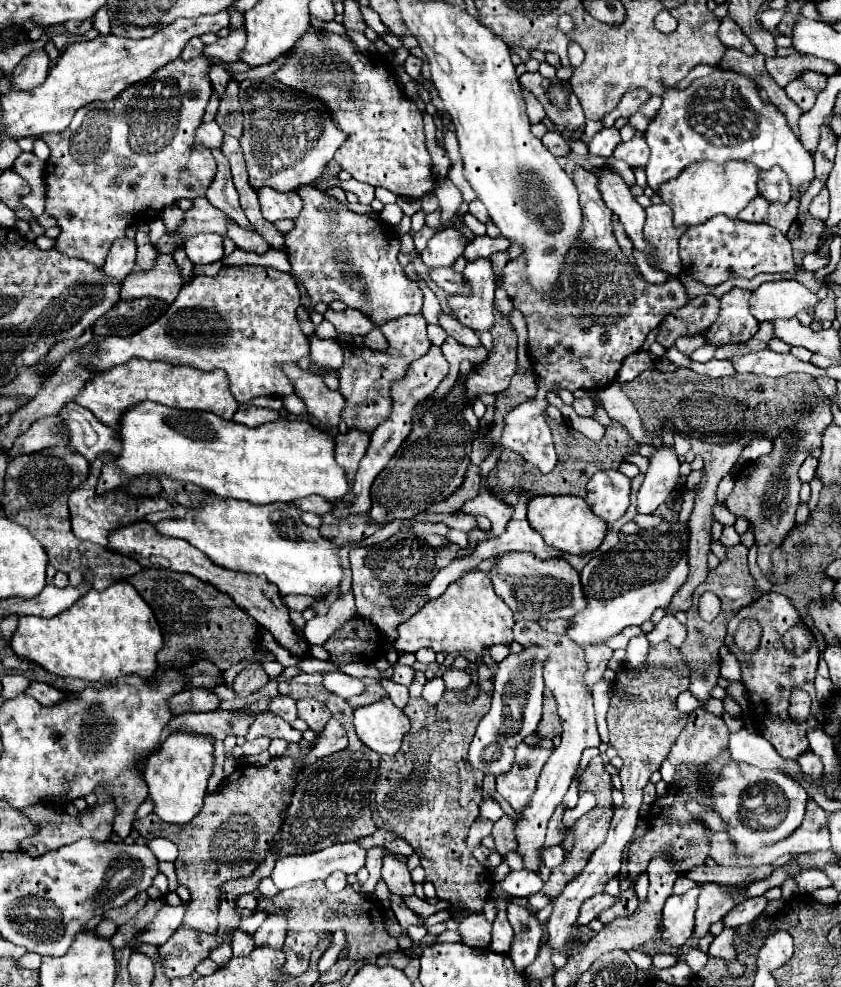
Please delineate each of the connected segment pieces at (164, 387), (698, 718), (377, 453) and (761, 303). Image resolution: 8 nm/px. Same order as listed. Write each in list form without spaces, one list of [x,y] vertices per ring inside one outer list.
[[[132,359],[126,365],[118,365],[104,375],[96,375],[82,393],[74,399],[78,405],[90,409],[104,425],[118,431],[120,415],[142,401],[156,401],[174,409],[192,409],[192,411],[212,411],[224,419],[232,419],[238,411],[238,401],[230,393],[228,379],[224,371],[198,371],[192,367],[174,367],[168,363]]]
[[[698,707],[690,713],[690,723],[670,749],[668,761],[672,765],[692,761],[706,767],[728,747],[728,735],[728,727],[720,717],[708,713],[704,707]]]
[[[430,347],[426,355],[422,355],[420,359],[416,359],[406,375],[402,379],[398,379],[396,383],[392,383],[392,411],[390,411],[390,417],[380,423],[380,427],[376,427],[376,431],[372,433],[372,441],[370,441],[370,447],[364,455],[364,459],[360,461],[360,467],[358,467],[358,473],[354,477],[354,501],[348,505],[348,503],[336,503],[334,507],[334,517],[336,519],[346,519],[350,515],[360,515],[360,513],[366,513],[368,507],[370,507],[370,485],[374,481],[374,477],[382,471],[382,467],[388,463],[388,459],[394,455],[394,451],[400,447],[400,443],[408,437],[410,429],[412,429],[412,411],[414,407],[418,405],[418,401],[426,399],[428,395],[434,393],[434,389],[440,385],[440,381],[448,375],[448,361],[444,359],[440,347]]]
[[[798,281],[762,283],[752,291],[750,311],[762,323],[770,319],[790,319],[804,313],[806,307],[816,307],[818,297]]]

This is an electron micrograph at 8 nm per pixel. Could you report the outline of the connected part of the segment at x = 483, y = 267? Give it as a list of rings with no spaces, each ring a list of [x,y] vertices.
[[[474,259],[464,267],[464,279],[472,287],[472,295],[456,295],[448,299],[448,305],[456,319],[474,329],[474,331],[490,331],[494,325],[494,269],[490,259]]]

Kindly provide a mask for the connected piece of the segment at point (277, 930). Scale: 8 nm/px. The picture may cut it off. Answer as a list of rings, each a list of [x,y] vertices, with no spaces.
[[[268,915],[264,925],[254,933],[256,945],[270,945],[274,949],[282,949],[282,943],[286,939],[286,927],[282,915]]]

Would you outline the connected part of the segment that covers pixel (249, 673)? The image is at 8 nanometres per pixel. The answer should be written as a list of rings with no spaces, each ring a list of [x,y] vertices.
[[[256,659],[254,663],[246,665],[238,677],[234,679],[234,691],[238,693],[238,697],[248,697],[254,691],[262,689],[266,683],[270,681],[270,677],[266,675],[266,671],[262,669],[262,663]]]

